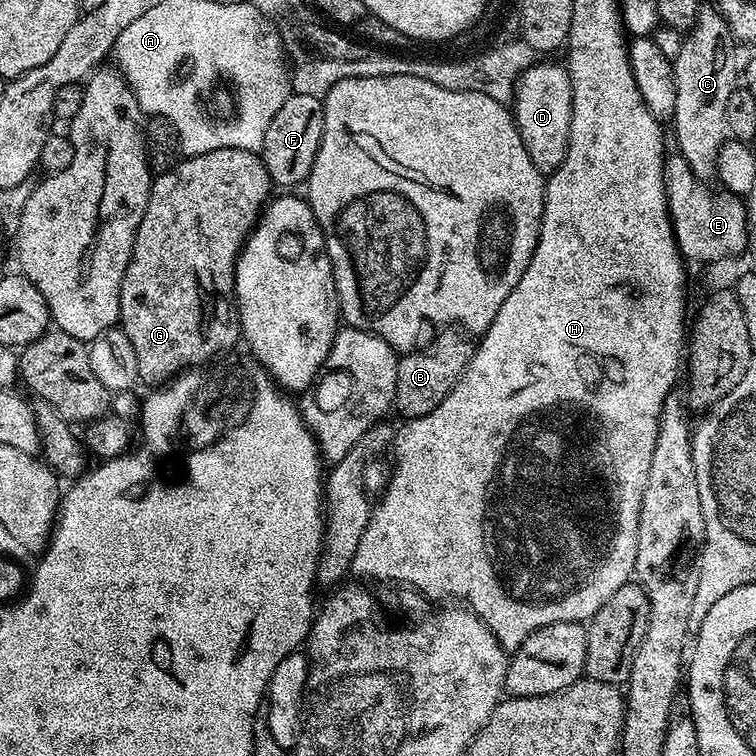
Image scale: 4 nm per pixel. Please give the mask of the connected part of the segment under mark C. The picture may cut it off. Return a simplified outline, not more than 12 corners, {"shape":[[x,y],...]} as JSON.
{"shape":[[704,6],[672,61],[678,154],[715,177],[737,41]]}

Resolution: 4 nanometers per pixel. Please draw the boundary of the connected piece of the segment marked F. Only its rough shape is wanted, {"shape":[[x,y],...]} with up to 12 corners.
{"shape":[[292,92],[259,150],[273,185],[307,181],[321,97]]}

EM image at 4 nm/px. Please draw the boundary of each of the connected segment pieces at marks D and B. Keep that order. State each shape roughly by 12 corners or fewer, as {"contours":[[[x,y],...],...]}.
{"contours":[[[563,63],[531,64],[510,111],[530,162],[566,158],[572,79]],[[440,330],[398,359],[395,411],[430,414],[472,361],[463,331]]]}

